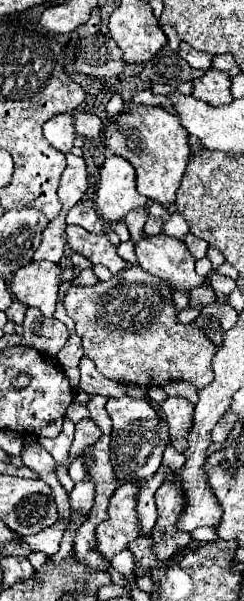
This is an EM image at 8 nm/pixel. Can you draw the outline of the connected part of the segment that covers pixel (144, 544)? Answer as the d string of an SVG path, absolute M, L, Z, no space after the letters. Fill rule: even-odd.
M150 535L138 537L136 541L132 541L132 545L128 545L128 549L132 551L134 561L136 561L136 567L134 567L134 575L136 577L138 575L150 575L154 569L170 567L170 565L174 565L176 561L180 561L190 551L190 547L186 547L186 549L182 549L182 553L172 555L166 561L156 561L156 553L152 551L152 537Z

